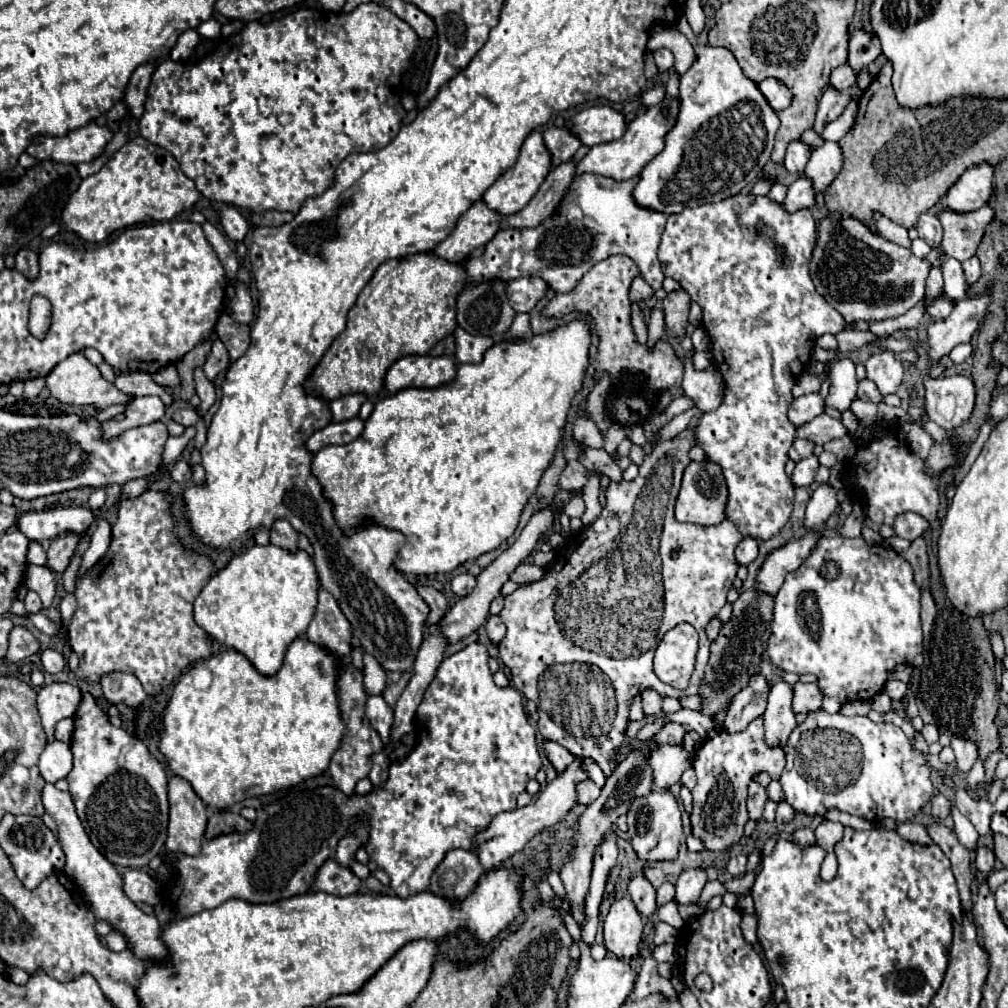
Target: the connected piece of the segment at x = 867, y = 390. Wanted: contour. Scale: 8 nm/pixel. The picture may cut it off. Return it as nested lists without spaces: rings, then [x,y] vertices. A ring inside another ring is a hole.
[[[861,379],[861,381],[859,381],[857,397],[859,397],[859,399],[863,399],[863,401],[877,403],[877,405],[883,401],[883,395],[881,395],[881,393],[879,393],[879,389],[875,387],[875,383],[871,383],[871,379]]]

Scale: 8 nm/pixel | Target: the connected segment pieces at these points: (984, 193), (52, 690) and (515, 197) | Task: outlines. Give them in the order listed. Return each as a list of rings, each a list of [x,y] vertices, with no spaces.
[[[979,165],[979,167],[967,169],[945,195],[943,199],[945,207],[949,211],[959,211],[959,213],[977,211],[989,201],[991,181],[993,181],[991,165]]]
[[[51,683],[39,691],[37,709],[47,731],[47,739],[53,741],[53,727],[65,717],[73,717],[81,703],[81,691],[69,683]]]
[[[533,131],[533,133],[525,139],[525,143],[523,143],[521,155],[519,155],[515,167],[509,169],[505,175],[501,175],[501,177],[485,191],[483,201],[487,203],[489,209],[497,211],[499,215],[513,215],[513,213],[519,213],[519,211],[531,201],[531,197],[539,191],[539,187],[541,187],[541,183],[545,181],[545,177],[547,177],[549,171],[551,171],[551,155],[549,155],[549,151],[547,151],[545,145],[543,145],[541,133],[539,133],[539,131]]]

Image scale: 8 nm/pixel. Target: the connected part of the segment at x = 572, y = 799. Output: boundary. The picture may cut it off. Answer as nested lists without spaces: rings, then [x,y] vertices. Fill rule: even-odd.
[[[577,757],[575,763],[571,763],[561,775],[557,775],[555,781],[547,783],[545,789],[541,789],[541,793],[537,795],[537,799],[523,807],[523,809],[515,809],[509,813],[499,813],[491,825],[481,831],[475,839],[477,839],[477,857],[481,861],[481,865],[489,871],[491,867],[501,865],[505,859],[513,857],[517,851],[521,851],[529,839],[533,839],[533,835],[541,833],[543,829],[547,829],[549,825],[559,823],[575,805],[577,805],[577,785],[583,783],[583,779],[589,779],[587,771],[585,771],[585,763],[583,757]]]

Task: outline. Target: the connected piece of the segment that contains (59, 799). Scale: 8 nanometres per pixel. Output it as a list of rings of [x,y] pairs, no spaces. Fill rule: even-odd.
[[[45,785],[43,789],[43,805],[45,811],[55,819],[57,823],[57,831],[59,831],[59,843],[65,851],[67,857],[67,865],[65,865],[65,873],[67,877],[83,889],[83,897],[89,905],[89,909],[95,913],[97,919],[107,919],[111,921],[113,929],[121,931],[131,947],[131,951],[147,961],[147,959],[165,959],[167,951],[159,939],[161,929],[159,929],[159,921],[157,917],[149,917],[145,915],[141,909],[135,907],[133,901],[129,901],[123,893],[123,883],[121,883],[121,875],[117,873],[117,869],[93,847],[93,843],[89,841],[77,813],[75,813],[75,805],[69,797],[67,791],[59,791],[55,789],[55,785]]]

